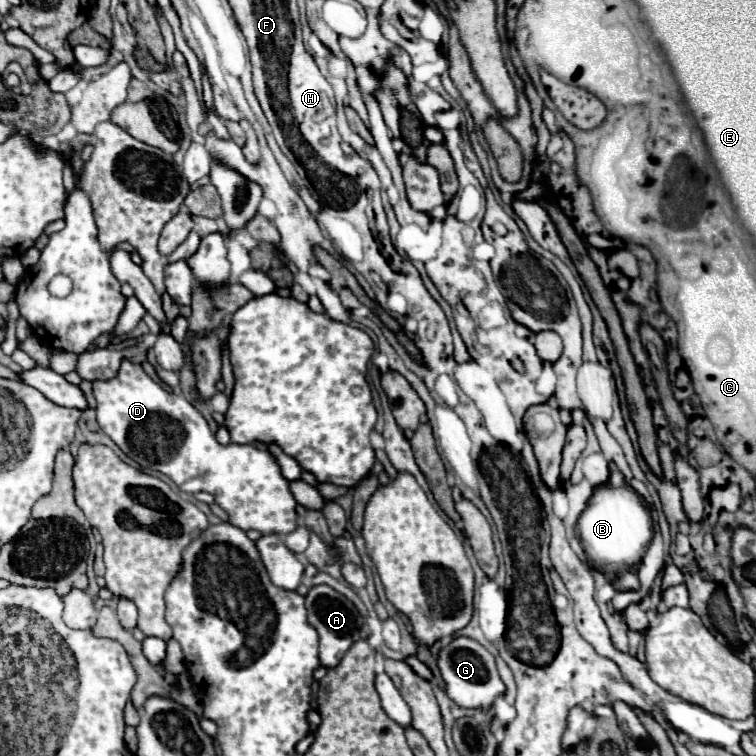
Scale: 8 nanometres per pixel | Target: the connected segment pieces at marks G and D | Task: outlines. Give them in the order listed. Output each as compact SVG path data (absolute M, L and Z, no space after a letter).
M464 636L454 638L446 648L440 650L438 668L446 682L446 694L460 708L474 708L480 712L488 712L494 700L506 694L506 686L498 676L494 656L476 640L470 640Z
M126 360L126 364L122 364L122 368L118 370L118 376L114 378L114 380L108 380L108 382L94 382L94 396L96 396L96 402L98 402L98 406L96 406L96 418L98 418L98 424L100 424L100 428L122 448L122 452L124 454L128 454L134 462L138 462L142 468L150 468L150 470L158 470L158 472L162 472L162 474L166 474L182 492L190 492L190 494L196 494L196 492L208 492L208 494L212 494L214 496L214 502L222 508L222 510L226 510L226 514L228 514L228 520L234 524L234 526L238 526L238 528L242 528L242 530L258 530L258 532L262 532L262 534L288 534L288 532L292 532L294 528L296 528L296 520L298 520L298 514L296 514L296 500L294 500L294 496L292 496L292 492L290 492L290 482L282 476L282 472L280 472L280 466L278 466L278 462L276 462L276 458L268 452L268 450L260 450L260 448L256 448L254 444L226 444L226 446L222 446L216 438L214 438L214 434L212 434L212 430L208 428L208 422L204 420L204 416L184 398L184 396L176 396L176 394L172 394L172 392L166 392L158 382L154 382L152 378L148 378L148 374L142 370L142 366L136 366L136 364L130 364L130 360Z

